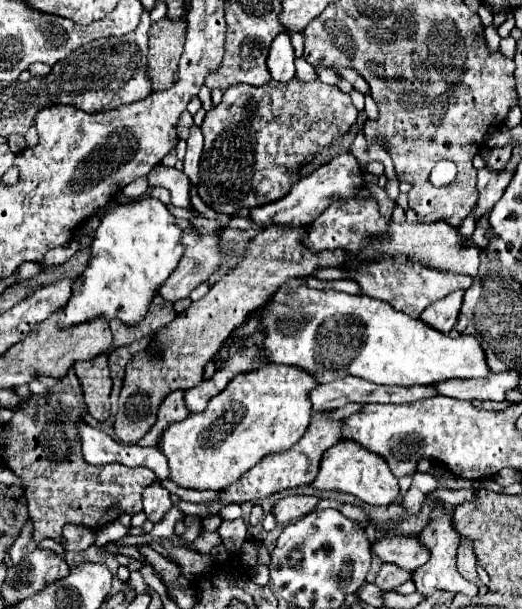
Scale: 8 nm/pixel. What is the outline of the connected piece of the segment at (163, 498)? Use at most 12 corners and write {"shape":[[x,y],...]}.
{"shape":[[146,487],[144,513],[153,524],[170,509],[170,493]]}

